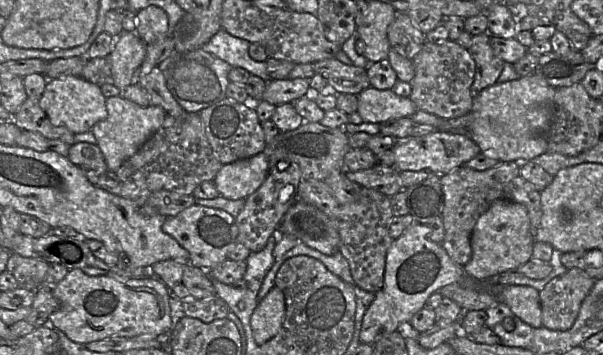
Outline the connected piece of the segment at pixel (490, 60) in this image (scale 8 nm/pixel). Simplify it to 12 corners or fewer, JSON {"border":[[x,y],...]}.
{"border":[[488,32],[472,36],[474,98],[497,83],[505,62]]}

